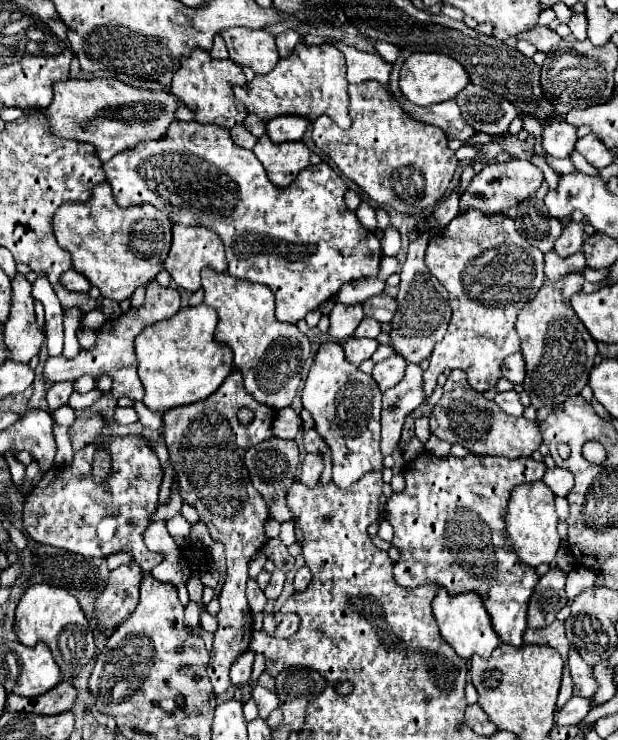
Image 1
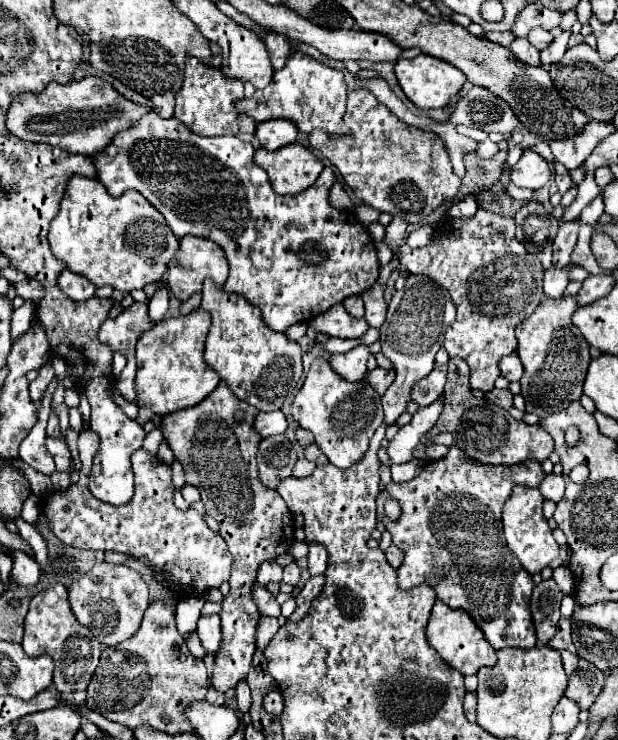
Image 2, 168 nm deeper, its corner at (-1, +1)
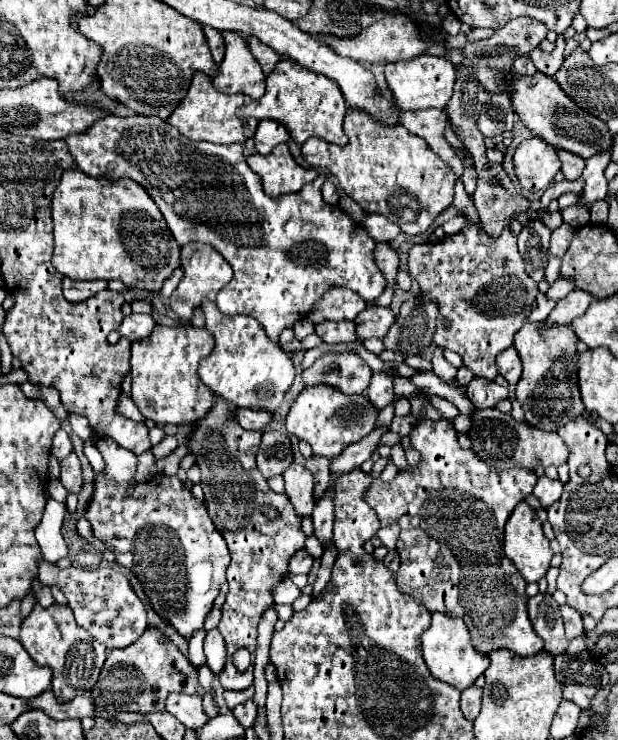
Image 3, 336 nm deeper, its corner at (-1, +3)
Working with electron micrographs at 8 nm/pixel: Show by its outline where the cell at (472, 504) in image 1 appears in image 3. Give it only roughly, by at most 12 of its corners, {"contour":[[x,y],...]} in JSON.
{"contour":[[447,420],[365,498],[401,526],[399,590],[473,646],[541,652],[503,526],[535,472],[497,472]]}

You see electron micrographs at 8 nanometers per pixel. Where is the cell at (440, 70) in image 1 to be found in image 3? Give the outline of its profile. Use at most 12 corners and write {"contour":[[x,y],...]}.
{"contour":[[415,56],[385,66],[399,110],[443,110],[457,70]]}

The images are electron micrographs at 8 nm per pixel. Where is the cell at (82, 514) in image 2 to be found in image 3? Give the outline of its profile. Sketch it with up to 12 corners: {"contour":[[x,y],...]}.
{"contour":[[99,438],[85,518],[189,638],[231,560],[179,478]]}

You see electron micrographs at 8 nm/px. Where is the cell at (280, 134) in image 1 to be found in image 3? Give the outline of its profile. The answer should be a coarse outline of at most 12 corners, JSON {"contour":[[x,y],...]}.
{"contour":[[261,120],[253,136],[255,150],[269,154],[291,138],[277,120]]}

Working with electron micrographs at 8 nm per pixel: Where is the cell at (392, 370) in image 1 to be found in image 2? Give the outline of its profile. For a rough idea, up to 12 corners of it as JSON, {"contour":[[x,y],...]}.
{"contour":[[375,368],[367,376],[367,382],[379,396],[393,384],[395,372]]}

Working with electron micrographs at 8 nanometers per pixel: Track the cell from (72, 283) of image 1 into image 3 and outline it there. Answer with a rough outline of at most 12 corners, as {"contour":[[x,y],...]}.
{"contour":[[105,280],[62,281],[69,302],[85,302],[105,290]]}

